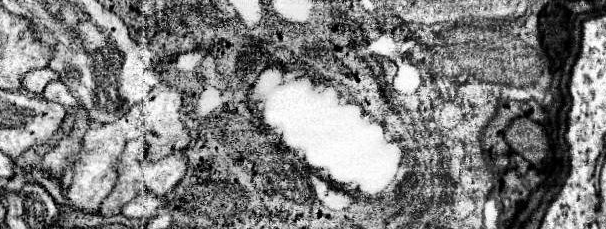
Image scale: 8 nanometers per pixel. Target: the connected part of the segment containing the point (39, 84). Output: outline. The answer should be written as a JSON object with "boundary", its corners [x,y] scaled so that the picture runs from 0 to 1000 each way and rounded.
{"boundary":[[[81,293],[53,306],[36,341],[36,376],[46,393],[46,410],[69,419],[69,393],[86,349],[96,349],[97,332]]]}

